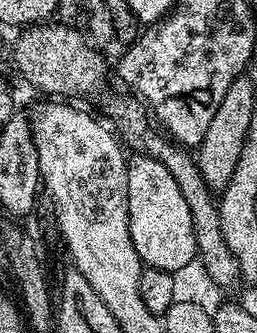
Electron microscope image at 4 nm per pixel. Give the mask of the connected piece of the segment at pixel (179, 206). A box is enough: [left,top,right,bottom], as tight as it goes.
[128,155,197,275]

